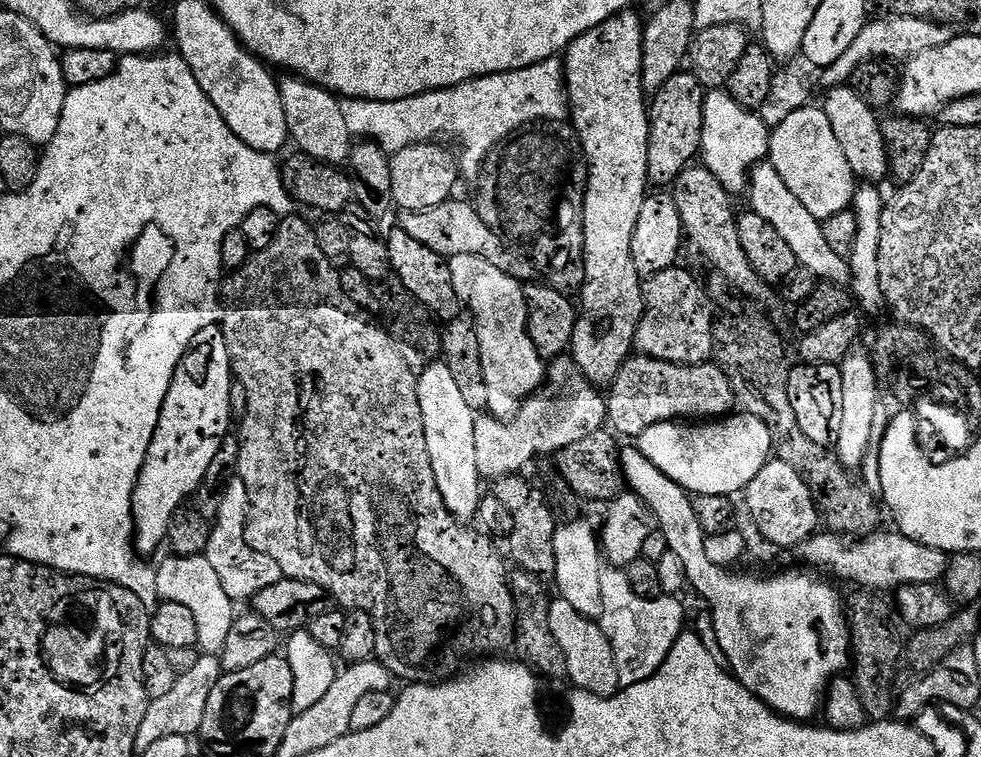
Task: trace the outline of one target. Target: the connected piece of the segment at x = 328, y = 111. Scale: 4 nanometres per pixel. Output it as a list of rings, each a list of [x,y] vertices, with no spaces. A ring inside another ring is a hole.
[[[295,74],[285,75],[285,80],[279,81],[280,93],[282,94],[282,110],[286,110],[286,126],[291,143],[297,144],[299,151],[306,156],[313,156],[323,164],[343,165],[352,154],[354,137],[352,128],[346,126],[346,118],[342,115],[342,103],[333,93],[328,92],[309,80],[301,80]]]

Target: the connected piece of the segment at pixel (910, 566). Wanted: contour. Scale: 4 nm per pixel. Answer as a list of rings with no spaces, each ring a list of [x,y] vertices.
[[[820,530],[811,540],[800,545],[798,555],[808,563],[805,565],[809,569],[823,570],[829,577],[849,580],[856,584],[852,586],[864,590],[895,590],[907,584],[935,584],[945,579],[950,563],[949,553],[914,542],[914,538],[903,536],[899,530],[884,531],[877,530],[870,536],[853,538],[839,532]]]

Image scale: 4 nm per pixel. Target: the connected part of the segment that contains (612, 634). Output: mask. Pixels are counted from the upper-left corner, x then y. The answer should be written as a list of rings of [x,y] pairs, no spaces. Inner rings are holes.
[[[620,566],[605,567],[602,574],[602,614],[600,629],[614,650],[614,666],[618,666],[621,689],[650,678],[666,662],[670,650],[685,632],[684,608],[675,595],[654,597],[634,594],[627,571]]]

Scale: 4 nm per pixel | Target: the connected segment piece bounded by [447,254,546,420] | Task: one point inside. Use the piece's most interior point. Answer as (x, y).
(514, 368)

